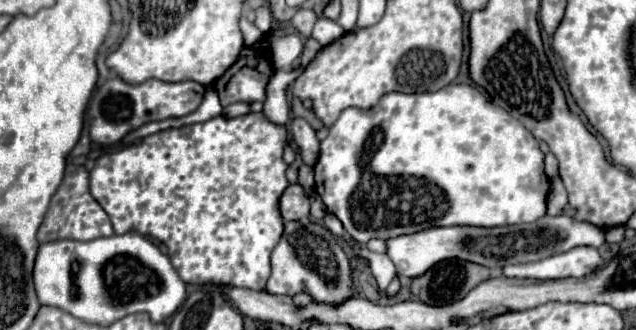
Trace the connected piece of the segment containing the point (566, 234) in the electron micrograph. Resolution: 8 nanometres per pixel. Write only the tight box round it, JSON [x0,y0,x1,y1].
[386,214,604,278]

